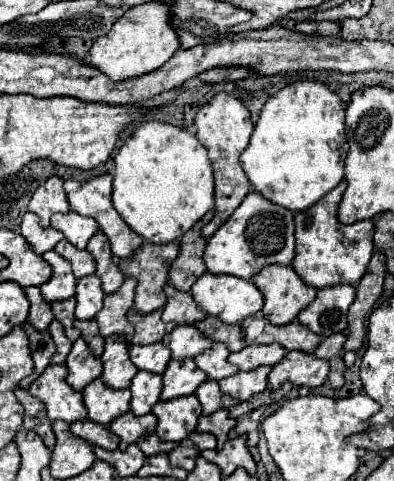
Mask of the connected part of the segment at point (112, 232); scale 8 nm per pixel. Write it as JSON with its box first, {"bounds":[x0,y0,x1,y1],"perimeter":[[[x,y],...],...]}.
{"bounds":[68,174,144,258],"perimeter":[[[102,174],[102,176],[96,176],[96,178],[88,180],[78,190],[74,190],[74,192],[68,194],[68,202],[70,202],[72,210],[76,210],[82,216],[90,216],[90,218],[94,218],[98,222],[100,230],[108,236],[110,246],[112,246],[112,254],[116,258],[128,258],[128,256],[132,256],[132,252],[144,242],[136,232],[130,230],[130,226],[114,210],[114,206],[112,206],[112,176],[110,174]]]}

